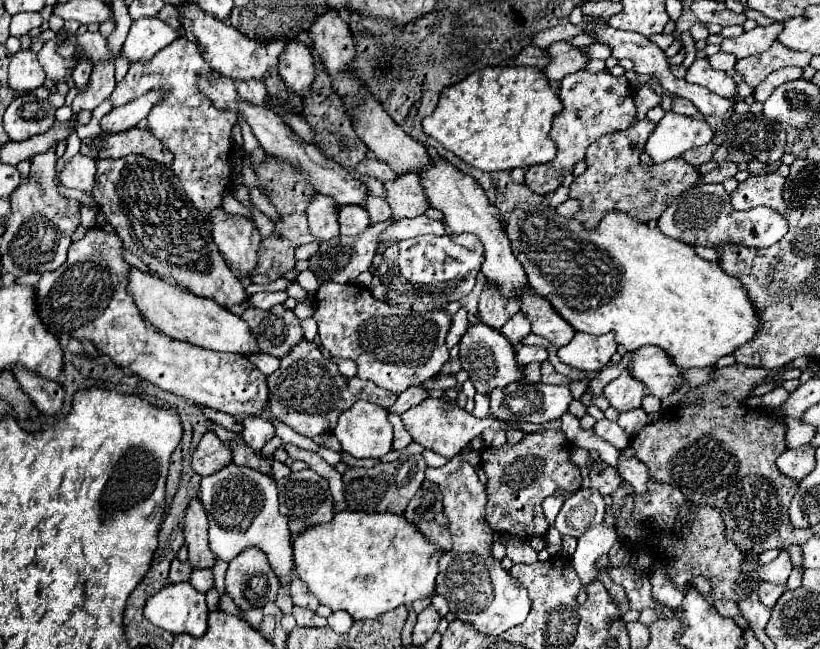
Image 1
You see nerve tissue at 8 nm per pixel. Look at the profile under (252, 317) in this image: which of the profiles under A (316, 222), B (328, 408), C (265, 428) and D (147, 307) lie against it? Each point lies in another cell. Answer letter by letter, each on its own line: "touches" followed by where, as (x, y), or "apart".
A: apart
B: touches (293, 347)
C: apart
D: touches (251, 331)

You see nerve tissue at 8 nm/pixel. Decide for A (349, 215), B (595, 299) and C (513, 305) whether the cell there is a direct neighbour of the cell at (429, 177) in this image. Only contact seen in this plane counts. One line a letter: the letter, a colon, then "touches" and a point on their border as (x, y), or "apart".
A: apart
B: touches (514, 255)
C: touches (500, 287)

